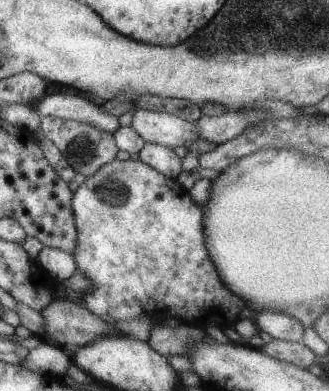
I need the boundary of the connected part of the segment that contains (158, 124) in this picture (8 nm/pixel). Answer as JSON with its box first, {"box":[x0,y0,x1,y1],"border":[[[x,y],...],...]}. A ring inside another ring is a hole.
{"box":[131,110,196,151],"border":[[[135,110],[132,115],[131,129],[148,144],[156,144],[176,151],[178,147],[187,147],[196,140],[196,123],[186,122],[180,117],[160,113],[160,111]]]}

